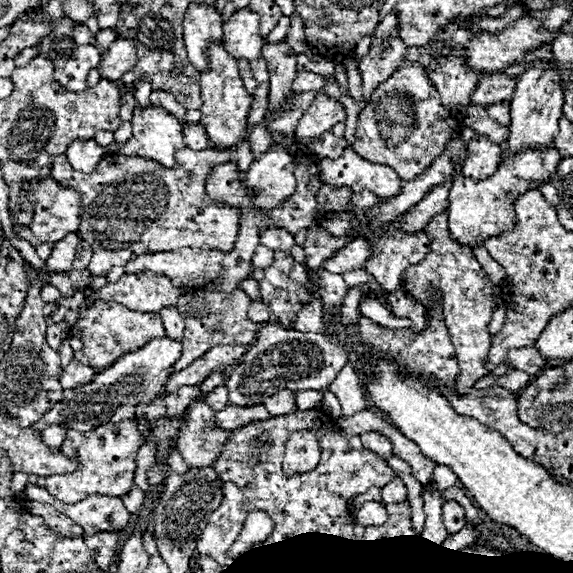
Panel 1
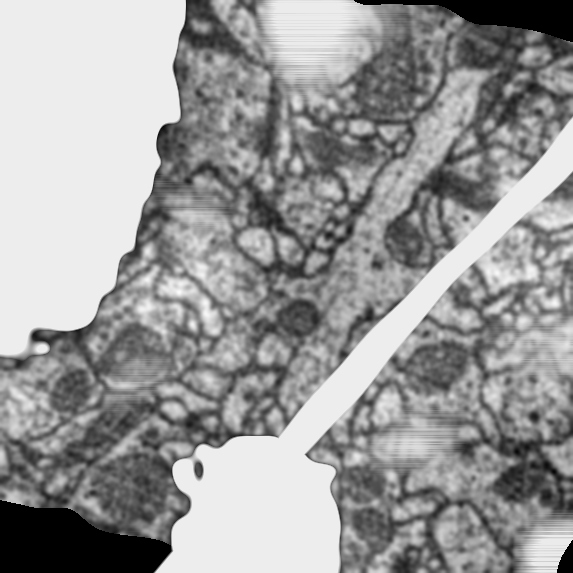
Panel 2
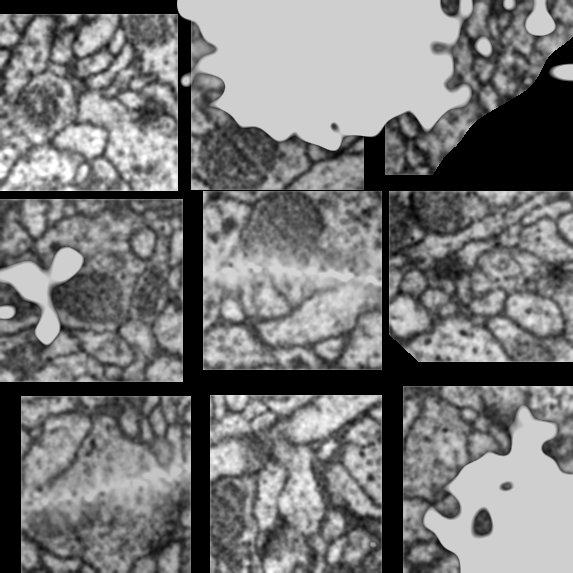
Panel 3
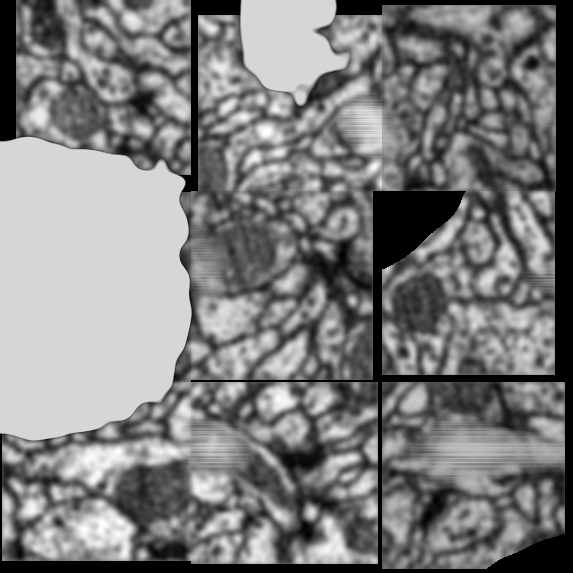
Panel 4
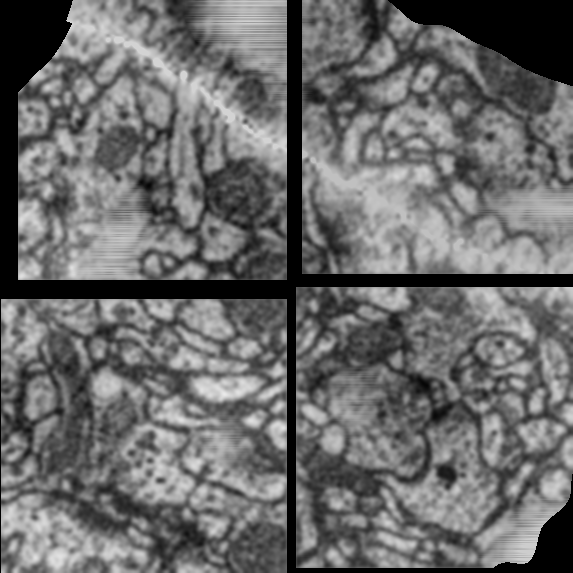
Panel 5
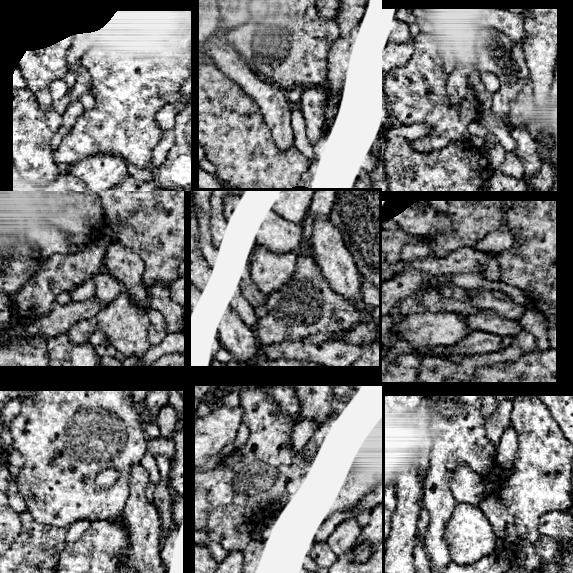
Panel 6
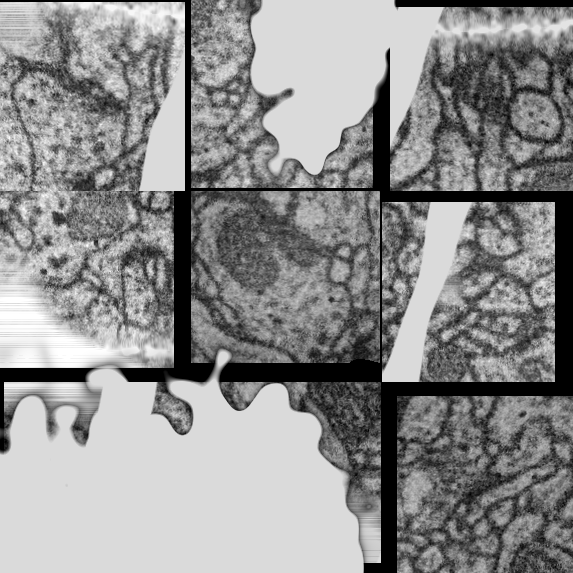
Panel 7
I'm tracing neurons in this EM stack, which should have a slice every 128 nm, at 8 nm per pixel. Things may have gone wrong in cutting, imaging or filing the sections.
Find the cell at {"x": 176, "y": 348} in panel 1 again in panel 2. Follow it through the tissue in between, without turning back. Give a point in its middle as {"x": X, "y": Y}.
{"x": 548, "y": 203}

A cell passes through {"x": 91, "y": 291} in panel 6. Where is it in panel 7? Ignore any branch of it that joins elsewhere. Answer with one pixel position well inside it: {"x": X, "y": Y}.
{"x": 451, "y": 298}

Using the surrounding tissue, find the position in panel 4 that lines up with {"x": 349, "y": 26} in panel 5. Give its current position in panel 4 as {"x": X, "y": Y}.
{"x": 466, "y": 236}

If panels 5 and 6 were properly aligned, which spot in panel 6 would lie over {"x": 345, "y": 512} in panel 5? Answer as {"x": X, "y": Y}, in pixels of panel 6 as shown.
{"x": 325, "y": 92}

